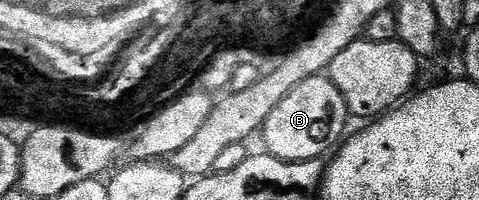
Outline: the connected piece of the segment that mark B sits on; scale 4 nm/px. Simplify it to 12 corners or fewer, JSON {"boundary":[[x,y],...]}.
{"boundary":[[312,76],[271,110],[266,149],[324,157],[346,135],[343,94]]}

